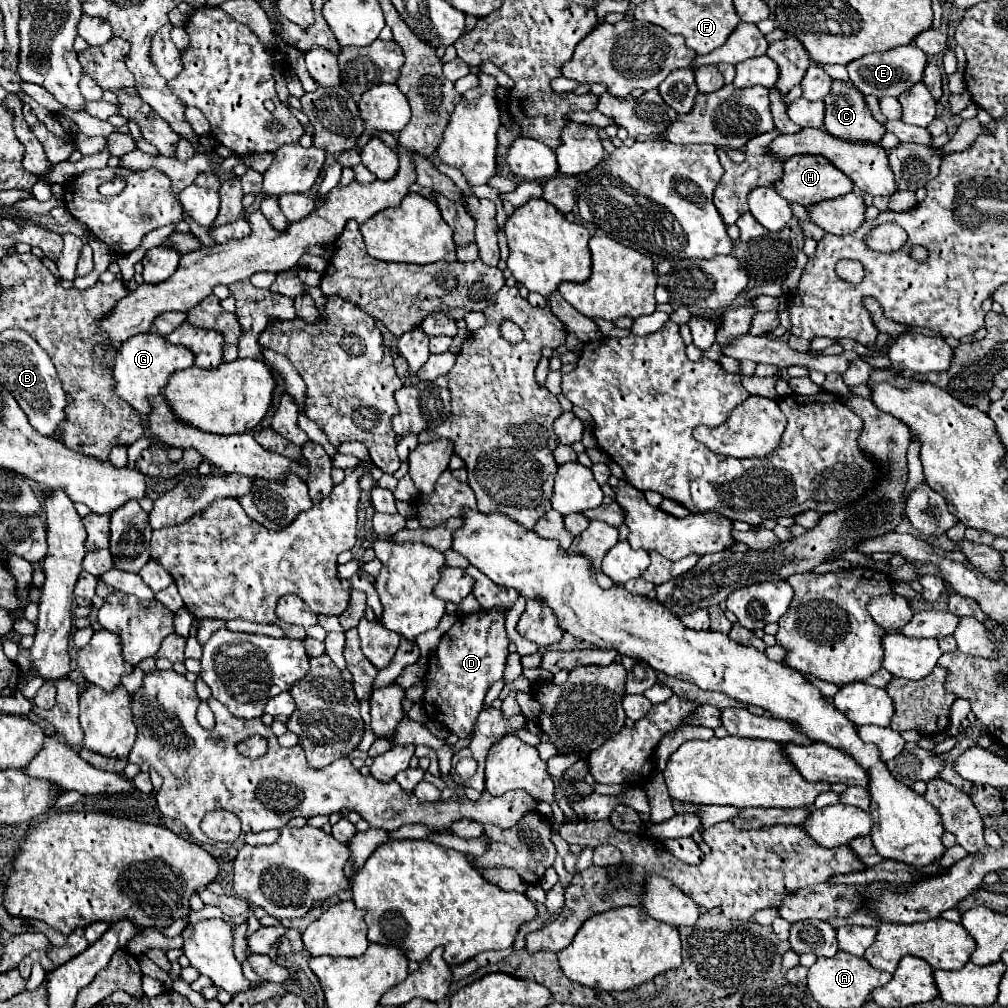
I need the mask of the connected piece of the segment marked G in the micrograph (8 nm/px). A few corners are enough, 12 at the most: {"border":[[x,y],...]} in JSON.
{"border":[[159,333],[127,339],[115,357],[115,393],[135,411],[193,353]]}

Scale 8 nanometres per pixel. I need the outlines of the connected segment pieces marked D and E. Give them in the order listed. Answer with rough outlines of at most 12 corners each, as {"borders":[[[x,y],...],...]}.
{"borders":[[[501,609],[459,615],[429,657],[427,717],[471,737],[509,655]],[[915,45],[847,65],[863,95],[899,97],[923,79]]]}

